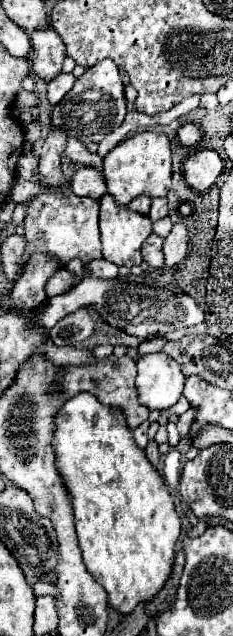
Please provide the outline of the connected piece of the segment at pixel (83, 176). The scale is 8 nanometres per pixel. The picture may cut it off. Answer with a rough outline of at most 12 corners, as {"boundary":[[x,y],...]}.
{"boundary":[[78,168],[70,188],[98,200],[106,182],[94,168]]}

